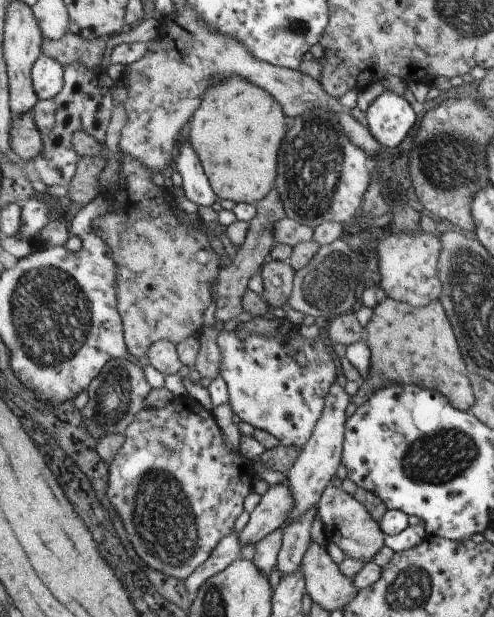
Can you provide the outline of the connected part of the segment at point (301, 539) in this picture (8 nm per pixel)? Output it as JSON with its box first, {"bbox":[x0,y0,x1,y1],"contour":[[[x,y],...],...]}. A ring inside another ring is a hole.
{"bbox":[277,505,318,578],"contour":[[[315,505],[308,515],[296,519],[284,529],[283,545],[277,564],[280,578],[284,575],[293,575],[302,568],[303,558],[312,542],[310,528],[312,528],[316,514],[318,514],[318,505]]]}

